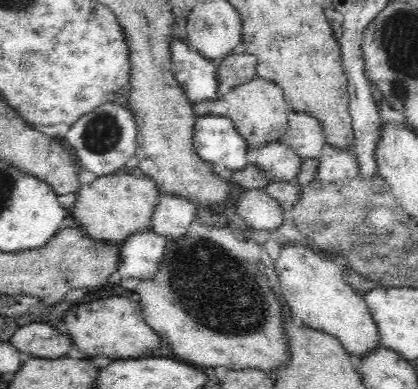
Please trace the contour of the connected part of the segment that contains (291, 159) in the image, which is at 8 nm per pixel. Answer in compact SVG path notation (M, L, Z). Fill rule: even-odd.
M281 141L256 150L254 164L269 182L292 182L299 176L302 158Z

